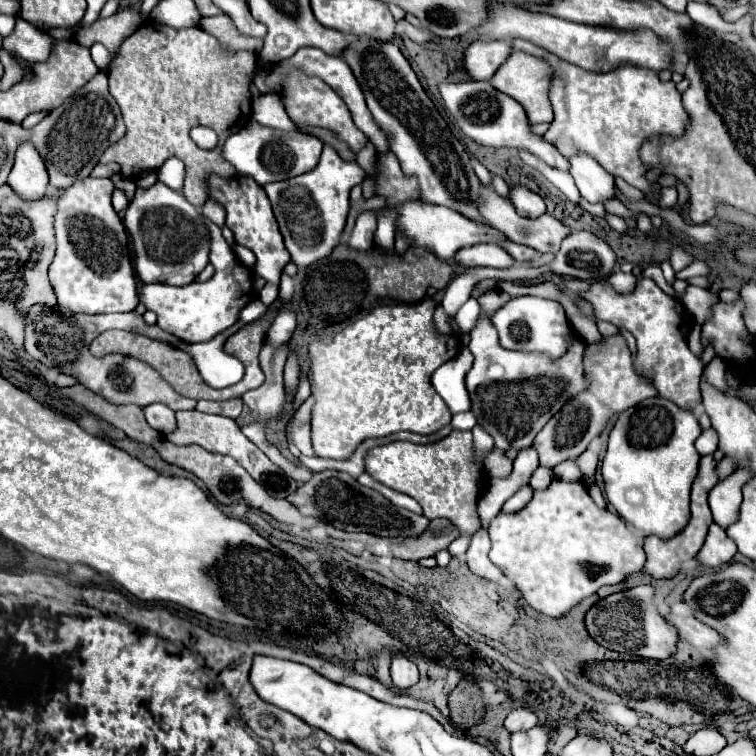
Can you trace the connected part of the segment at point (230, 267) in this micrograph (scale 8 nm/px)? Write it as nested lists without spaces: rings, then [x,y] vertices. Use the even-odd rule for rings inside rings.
[[[213,222],[207,224],[211,228],[211,264],[215,274],[207,282],[193,282],[187,286],[169,286],[169,284],[143,284],[139,288],[139,300],[157,314],[157,326],[189,344],[193,342],[209,342],[217,334],[231,328],[241,310],[257,300],[257,292],[253,288],[253,272],[235,256],[233,248],[221,234],[221,228]]]

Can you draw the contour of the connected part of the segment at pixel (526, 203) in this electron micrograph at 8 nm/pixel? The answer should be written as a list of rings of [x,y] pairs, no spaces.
[[[509,186],[509,200],[517,208],[519,216],[535,218],[545,214],[545,200],[525,186]]]

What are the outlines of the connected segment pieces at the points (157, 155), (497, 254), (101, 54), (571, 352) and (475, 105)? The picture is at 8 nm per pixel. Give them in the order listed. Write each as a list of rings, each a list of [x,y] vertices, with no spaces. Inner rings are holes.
[[[147,22],[141,26],[129,40],[123,42],[119,58],[115,60],[109,72],[109,92],[117,98],[117,104],[123,112],[123,120],[127,126],[127,134],[123,140],[113,144],[101,164],[115,162],[121,166],[121,176],[129,180],[137,180],[143,172],[155,172],[167,158],[177,156],[183,160],[187,172],[235,172],[235,168],[221,156],[225,140],[239,132],[251,118],[251,74],[255,72],[257,56],[251,50],[225,50],[219,40],[203,30],[175,30],[171,26],[163,26],[159,22]],[[193,126],[211,126],[219,134],[219,144],[215,150],[201,150],[189,136]]]
[[[475,244],[475,248],[461,248],[453,260],[463,266],[491,266],[491,268],[509,268],[515,264],[515,258],[499,244]]]
[[[95,43],[90,48],[91,57],[100,71],[105,70],[110,62],[110,54],[101,43]]]
[[[491,290],[479,296],[481,313],[475,328],[470,332],[469,341],[475,362],[465,376],[465,388],[469,392],[471,412],[475,414],[477,424],[493,436],[495,446],[501,450],[521,450],[531,446],[533,438],[549,422],[549,418],[557,414],[571,396],[579,394],[587,386],[583,376],[585,344],[575,338],[575,344],[567,350],[567,356],[559,360],[501,348],[490,317],[510,299],[512,297],[503,290]]]
[[[469,80],[469,82],[459,82],[459,84],[441,84],[439,92],[445,100],[445,106],[449,110],[449,114],[457,120],[457,124],[461,126],[461,130],[473,138],[477,144],[483,146],[495,146],[495,148],[523,148],[535,156],[539,156],[541,160],[545,160],[547,164],[559,168],[559,170],[569,170],[569,160],[563,158],[553,144],[549,144],[543,136],[533,134],[531,132],[531,124],[527,120],[527,112],[525,108],[513,100],[511,96],[495,90],[491,86],[491,82],[477,82],[477,80]]]

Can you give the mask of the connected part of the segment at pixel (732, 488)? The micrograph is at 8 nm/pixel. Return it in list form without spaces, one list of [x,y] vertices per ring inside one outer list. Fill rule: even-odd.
[[[737,470],[709,492],[709,506],[713,512],[713,520],[717,524],[723,524],[723,528],[727,528],[731,522],[739,518],[741,486],[747,480],[749,474],[745,470]]]

